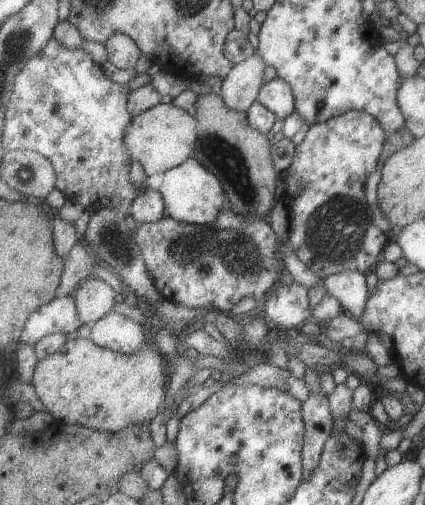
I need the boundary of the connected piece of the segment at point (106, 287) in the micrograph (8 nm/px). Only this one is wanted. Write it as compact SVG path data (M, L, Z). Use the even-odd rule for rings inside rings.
M96 276L86 280L74 294L83 322L91 327L113 311L115 304L121 300L121 295L109 282Z

